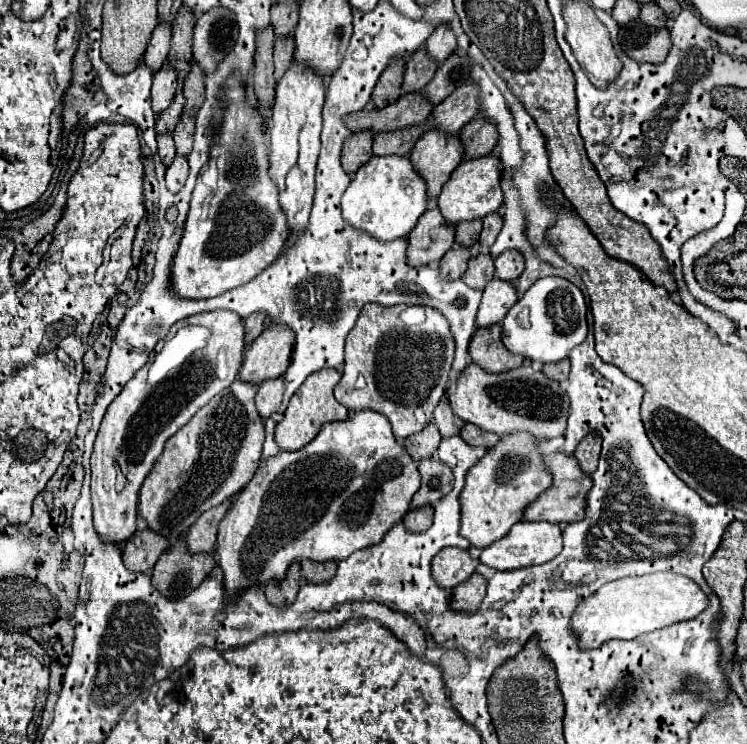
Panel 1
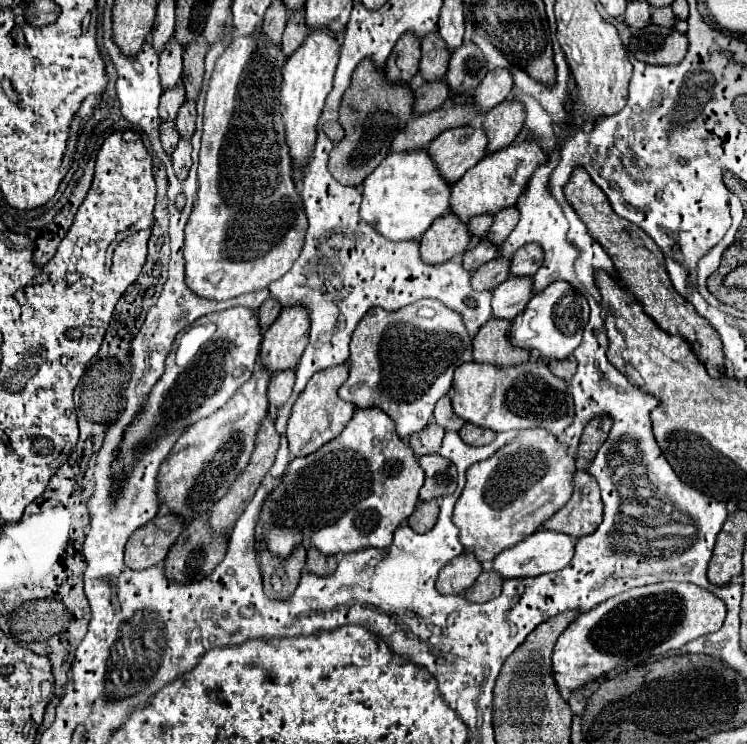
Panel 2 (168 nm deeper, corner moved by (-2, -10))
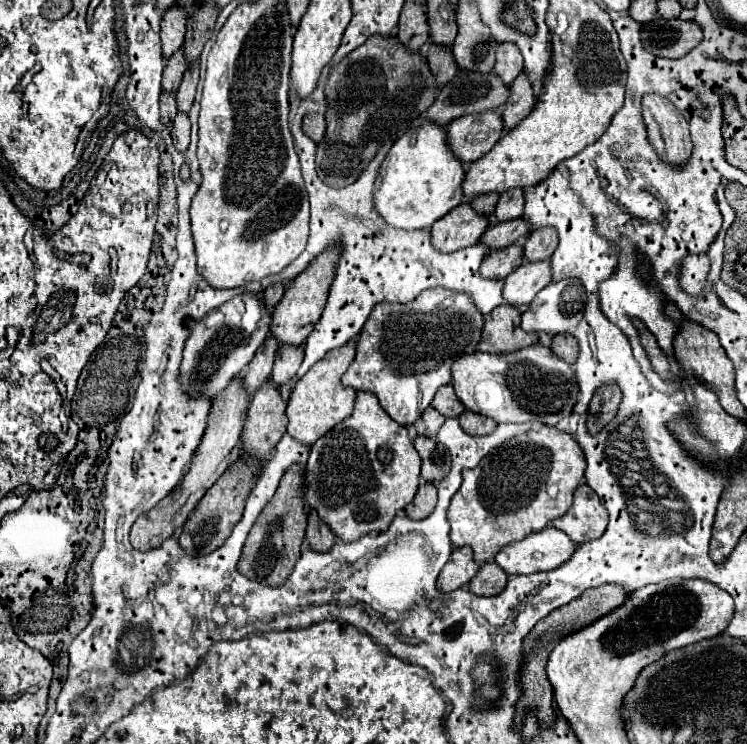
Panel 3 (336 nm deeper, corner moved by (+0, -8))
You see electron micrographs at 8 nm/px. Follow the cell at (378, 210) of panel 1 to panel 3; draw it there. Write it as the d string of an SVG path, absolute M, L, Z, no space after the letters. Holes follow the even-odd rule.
M421 117L403 137L399 137L379 167L375 181L375 207L399 229L431 229L453 207L463 203L461 183L465 179L463 163L453 157L447 143L447 129Z

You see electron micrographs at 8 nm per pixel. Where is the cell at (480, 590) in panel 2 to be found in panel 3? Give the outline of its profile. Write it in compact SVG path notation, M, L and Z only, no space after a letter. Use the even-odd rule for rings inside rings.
M487 561L479 567L477 575L471 579L469 589L475 595L497 595L505 589L505 585L507 585L507 573L495 561Z

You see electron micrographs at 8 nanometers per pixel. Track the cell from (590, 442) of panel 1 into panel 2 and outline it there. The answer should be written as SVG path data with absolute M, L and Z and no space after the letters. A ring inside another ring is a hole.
M607 417L605 419L593 419L583 431L577 455L583 457L587 463L591 463L593 457L597 455L597 449L605 443L609 429L611 429L611 419L607 419Z

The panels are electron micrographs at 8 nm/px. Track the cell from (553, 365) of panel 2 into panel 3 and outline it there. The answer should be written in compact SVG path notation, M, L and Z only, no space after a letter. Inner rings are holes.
M555 335L551 349L553 349L553 353L557 353L563 361L569 361L571 365L575 363L577 353L579 353L579 345L573 335Z

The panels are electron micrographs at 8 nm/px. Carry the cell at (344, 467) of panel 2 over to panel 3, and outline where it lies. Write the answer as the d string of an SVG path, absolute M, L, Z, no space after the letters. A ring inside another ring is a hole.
M359 391L351 417L311 445L305 503L317 509L339 539L355 541L373 531L385 531L397 509L405 509L413 501L419 487L419 469L421 461L407 429L383 411L375 395Z

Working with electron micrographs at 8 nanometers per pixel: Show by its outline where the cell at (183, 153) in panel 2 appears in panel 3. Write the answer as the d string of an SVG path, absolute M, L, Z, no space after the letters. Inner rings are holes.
M177 113L177 117L173 119L173 145L177 151L185 151L189 145L189 133L191 133L191 123L189 123L189 115L187 113Z

